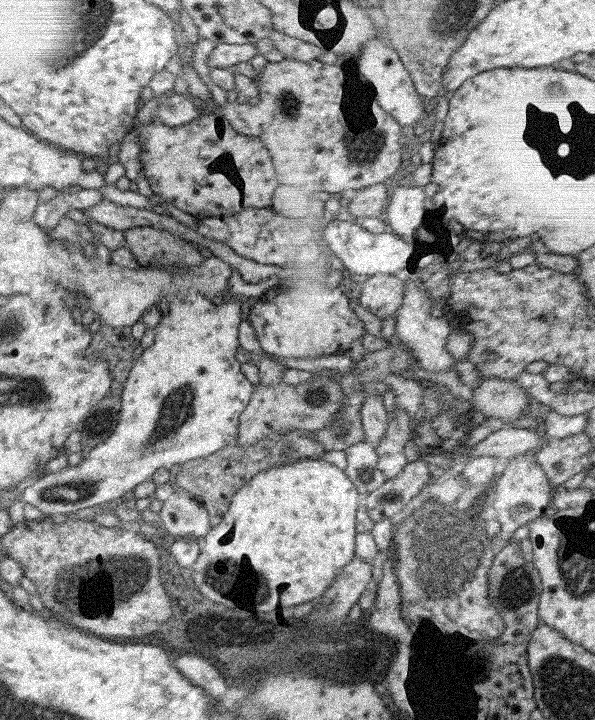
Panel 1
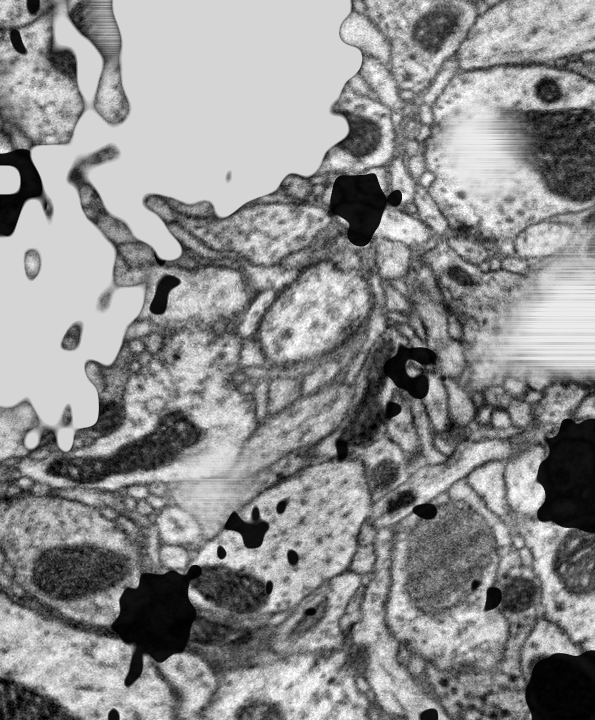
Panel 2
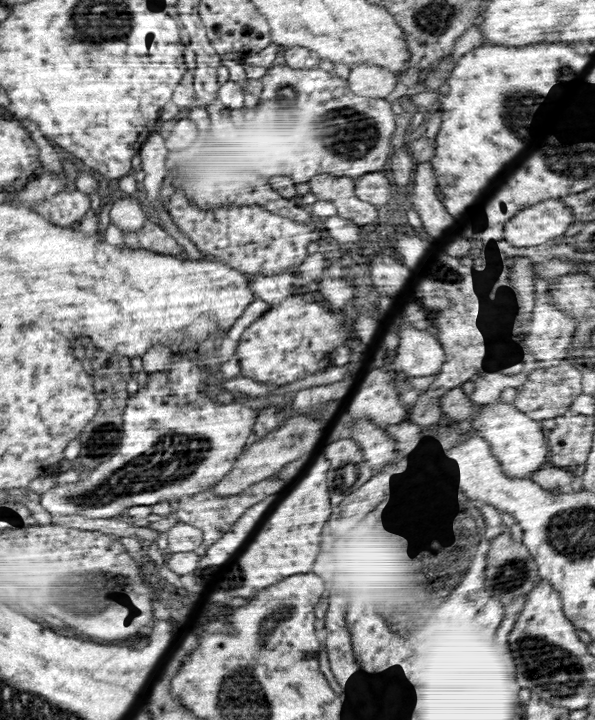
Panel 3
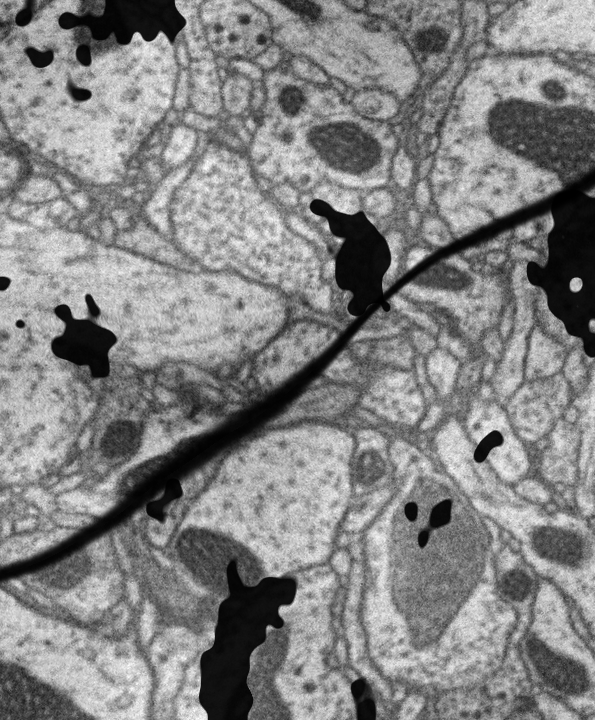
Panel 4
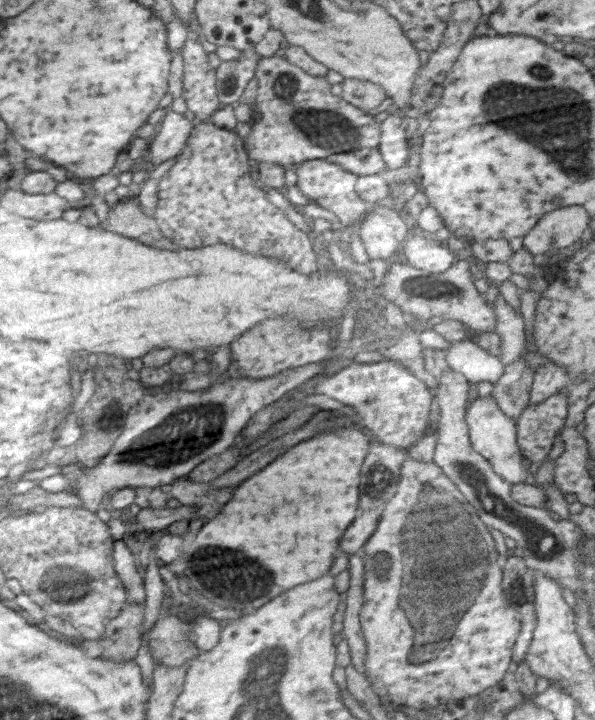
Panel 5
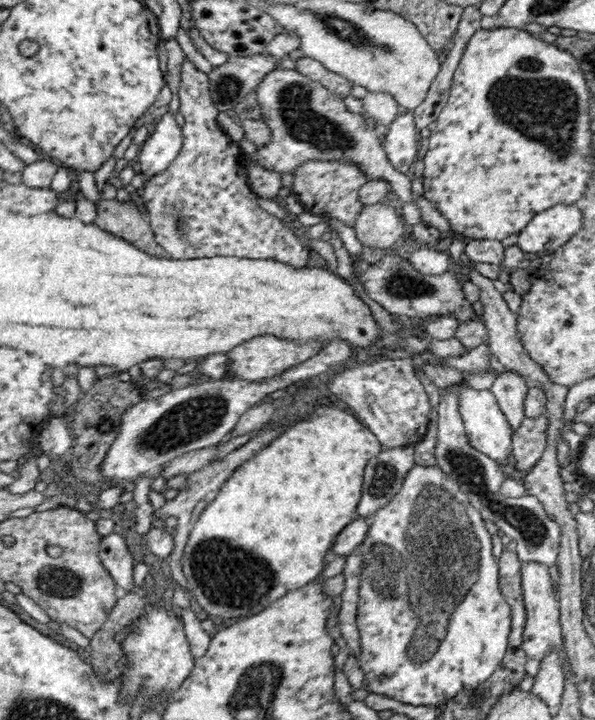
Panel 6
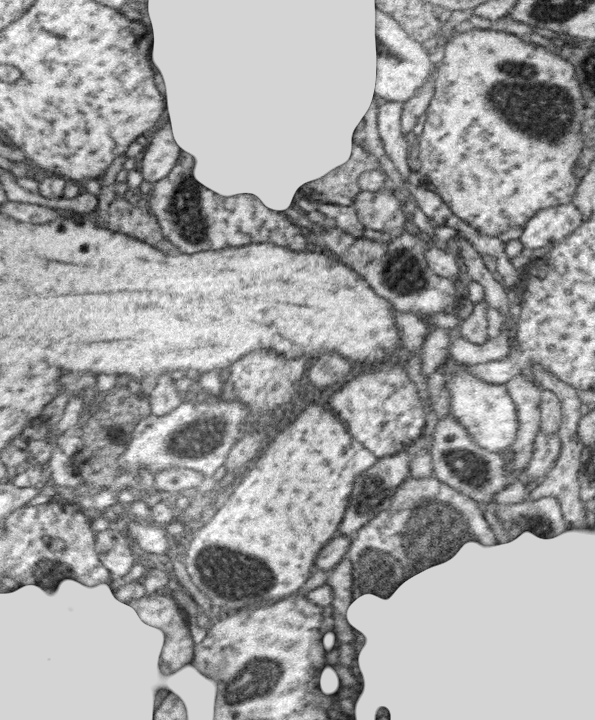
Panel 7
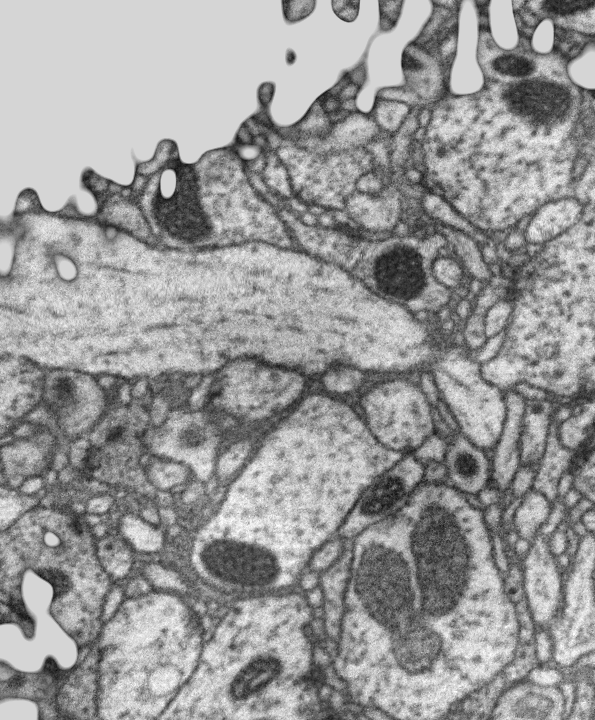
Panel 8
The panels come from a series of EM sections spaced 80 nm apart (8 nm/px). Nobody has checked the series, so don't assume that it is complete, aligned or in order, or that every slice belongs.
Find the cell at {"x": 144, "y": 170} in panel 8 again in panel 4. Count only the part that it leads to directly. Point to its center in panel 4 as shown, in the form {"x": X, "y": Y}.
{"x": 182, "y": 142}

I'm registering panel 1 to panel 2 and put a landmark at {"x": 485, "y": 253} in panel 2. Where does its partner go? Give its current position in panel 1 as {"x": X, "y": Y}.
{"x": 507, "y": 255}

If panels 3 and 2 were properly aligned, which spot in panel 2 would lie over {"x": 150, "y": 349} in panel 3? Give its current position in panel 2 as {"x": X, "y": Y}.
{"x": 151, "y": 342}

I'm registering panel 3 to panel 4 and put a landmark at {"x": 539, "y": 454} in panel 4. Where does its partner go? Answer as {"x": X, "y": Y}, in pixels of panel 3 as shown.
{"x": 551, "y": 438}

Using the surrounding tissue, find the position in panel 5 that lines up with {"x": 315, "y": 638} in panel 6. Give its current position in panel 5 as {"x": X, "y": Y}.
{"x": 314, "y": 634}

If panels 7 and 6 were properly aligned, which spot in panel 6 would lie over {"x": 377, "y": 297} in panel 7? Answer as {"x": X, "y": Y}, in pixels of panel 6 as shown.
{"x": 371, "y": 302}

